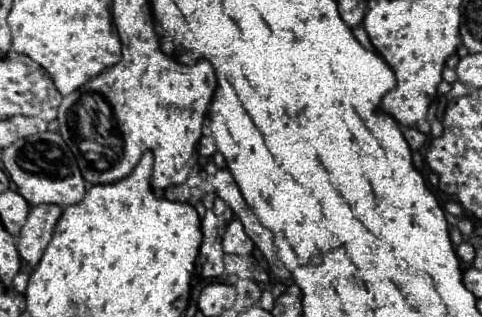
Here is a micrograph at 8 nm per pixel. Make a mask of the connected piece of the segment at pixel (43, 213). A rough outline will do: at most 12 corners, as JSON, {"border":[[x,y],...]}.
{"border":[[30,206],[18,238],[20,256],[34,266],[52,240],[62,208]]}

